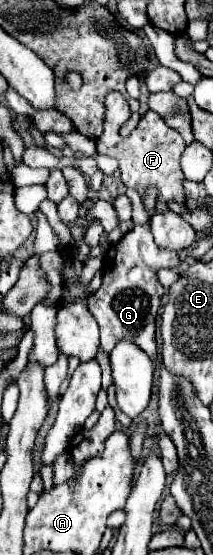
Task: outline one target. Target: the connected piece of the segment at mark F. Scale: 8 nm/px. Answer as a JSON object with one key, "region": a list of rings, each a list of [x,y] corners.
{"region":[[[151,109],[141,117],[139,125],[127,139],[121,139],[117,131],[105,131],[101,139],[97,139],[97,153],[115,157],[119,161],[121,181],[125,183],[127,189],[135,189],[141,197],[145,195],[145,189],[149,187],[157,189],[155,213],[169,211],[167,201],[175,201],[185,207],[185,189],[183,189],[185,177],[179,167],[179,157],[183,149],[185,149],[183,137],[165,121],[161,121],[161,117]]]}

